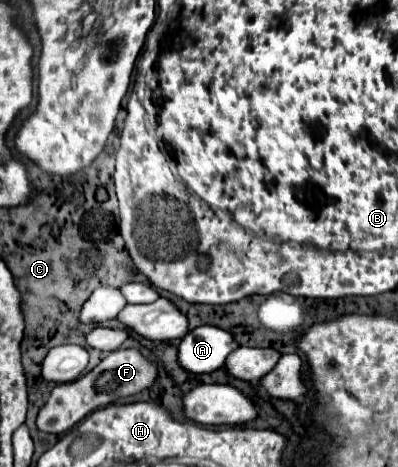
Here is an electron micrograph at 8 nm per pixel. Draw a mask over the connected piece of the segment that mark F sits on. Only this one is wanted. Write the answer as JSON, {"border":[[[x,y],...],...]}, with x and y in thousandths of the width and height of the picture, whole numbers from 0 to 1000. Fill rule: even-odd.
{"border":[[[289,749],[269,767],[259,767],[229,797],[214,805],[173,818],[173,822],[143,822],[128,835],[123,857],[108,865],[108,874],[93,887],[93,916],[103,925],[128,929],[163,929],[173,925],[198,899],[209,899],[219,887],[229,887],[249,869],[269,869],[309,848],[334,848],[364,831],[374,831],[394,809],[394,788],[354,762],[349,749]]]}

